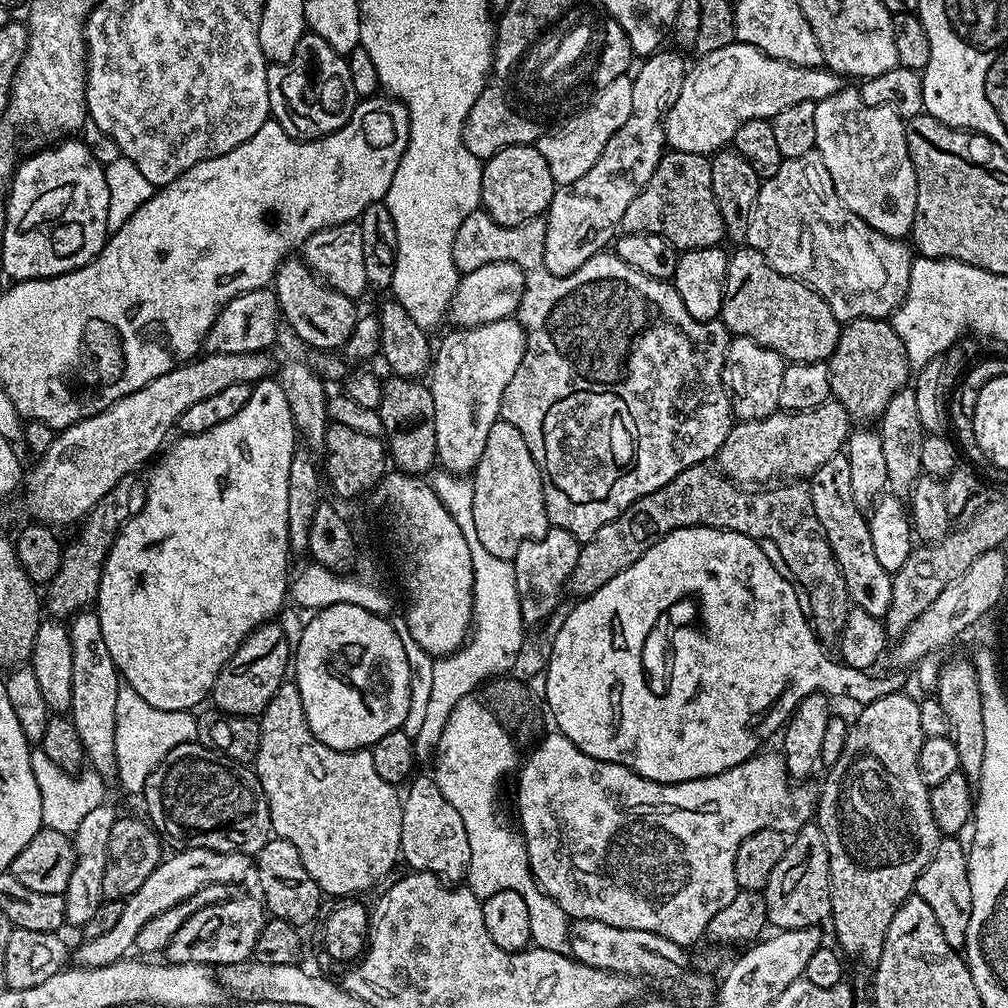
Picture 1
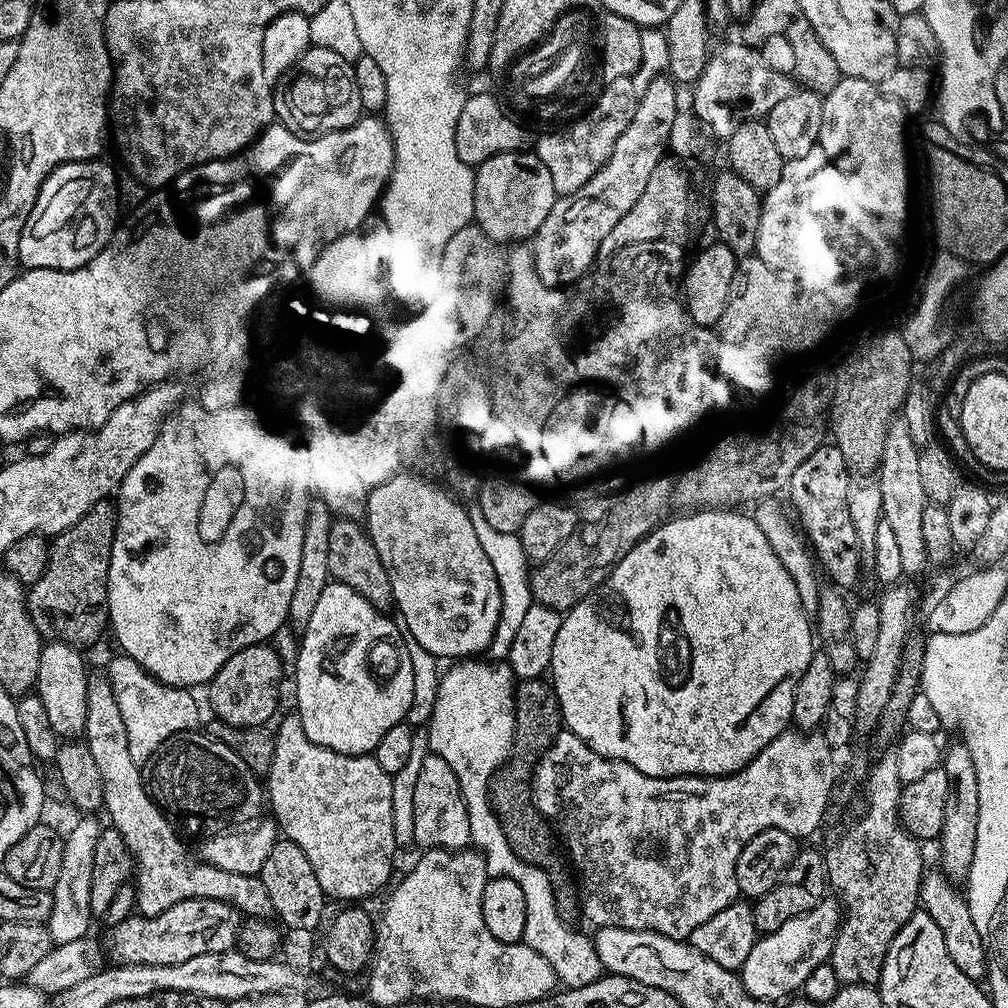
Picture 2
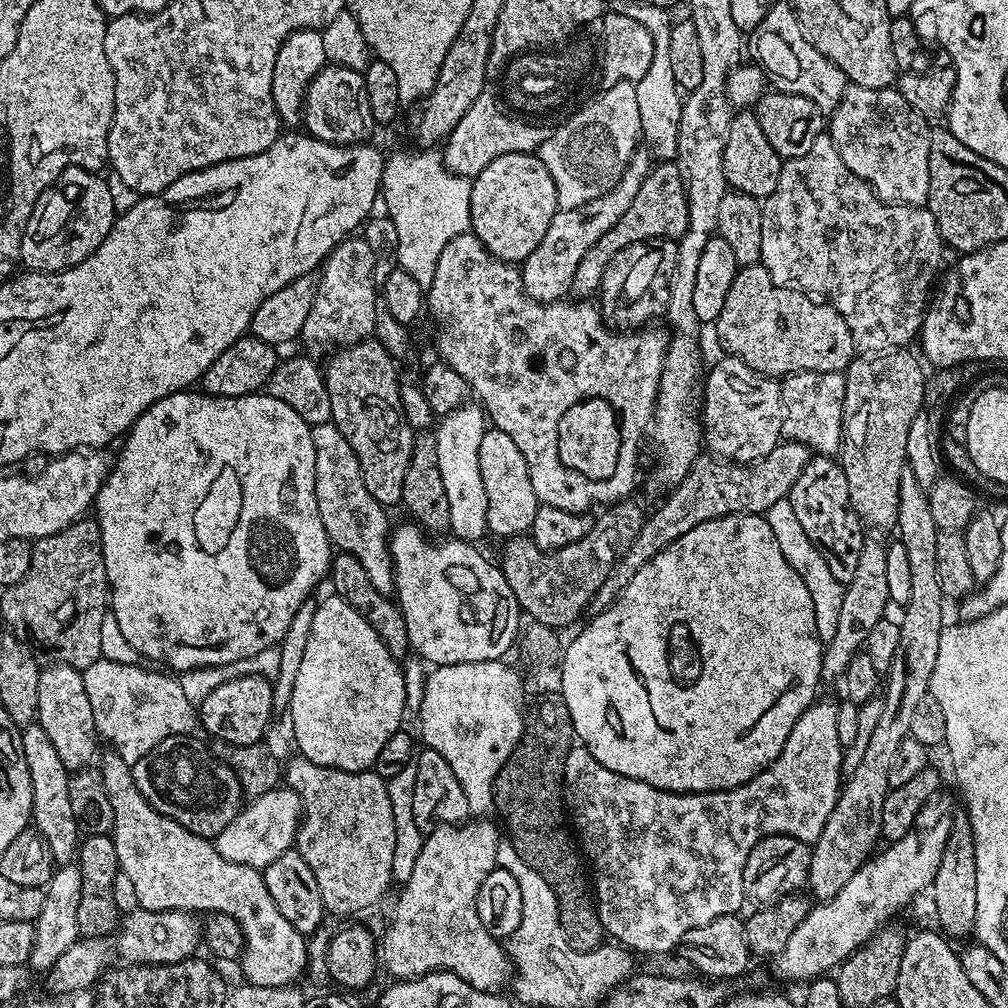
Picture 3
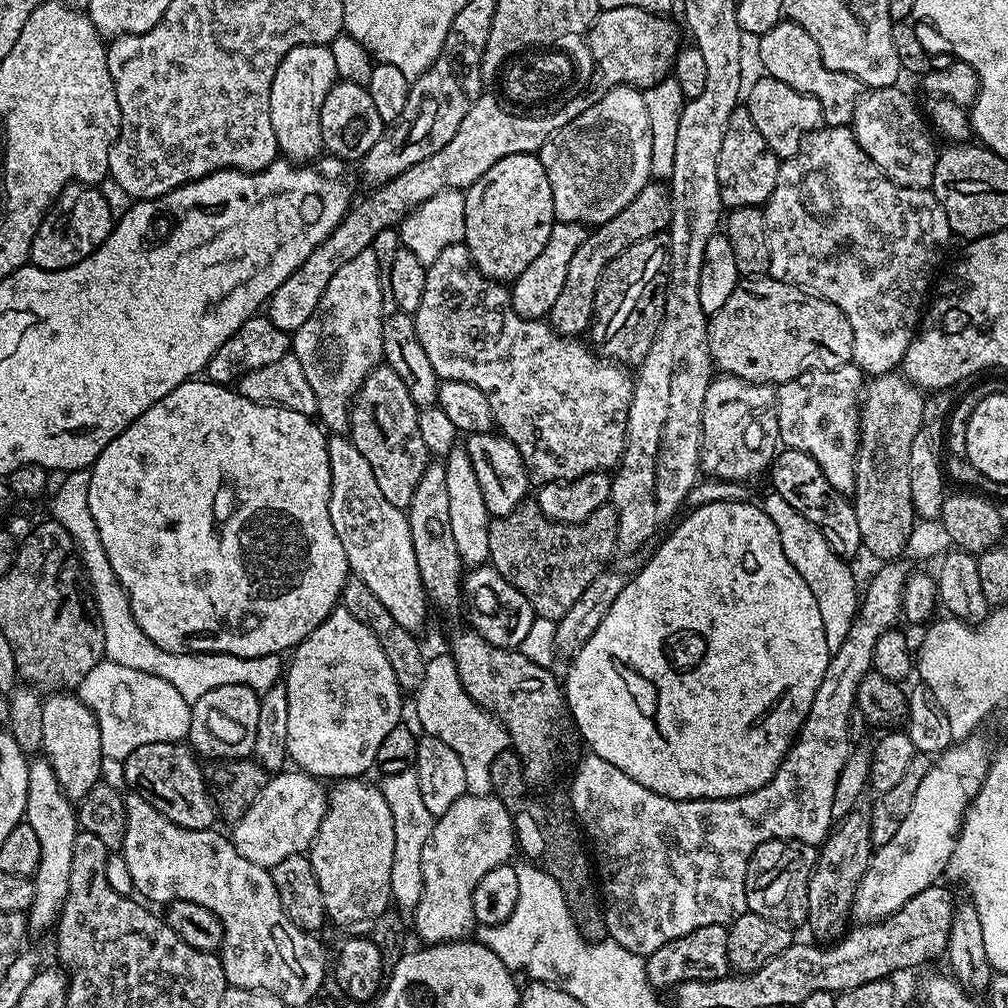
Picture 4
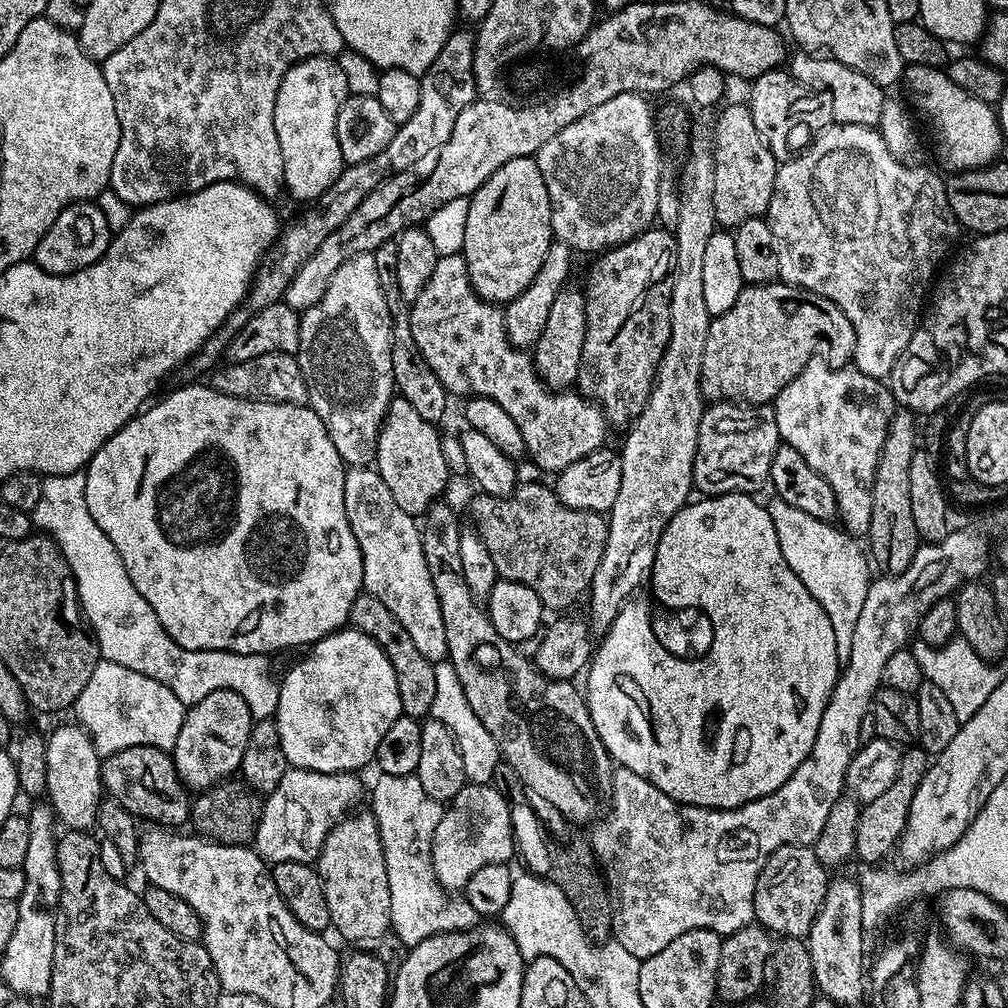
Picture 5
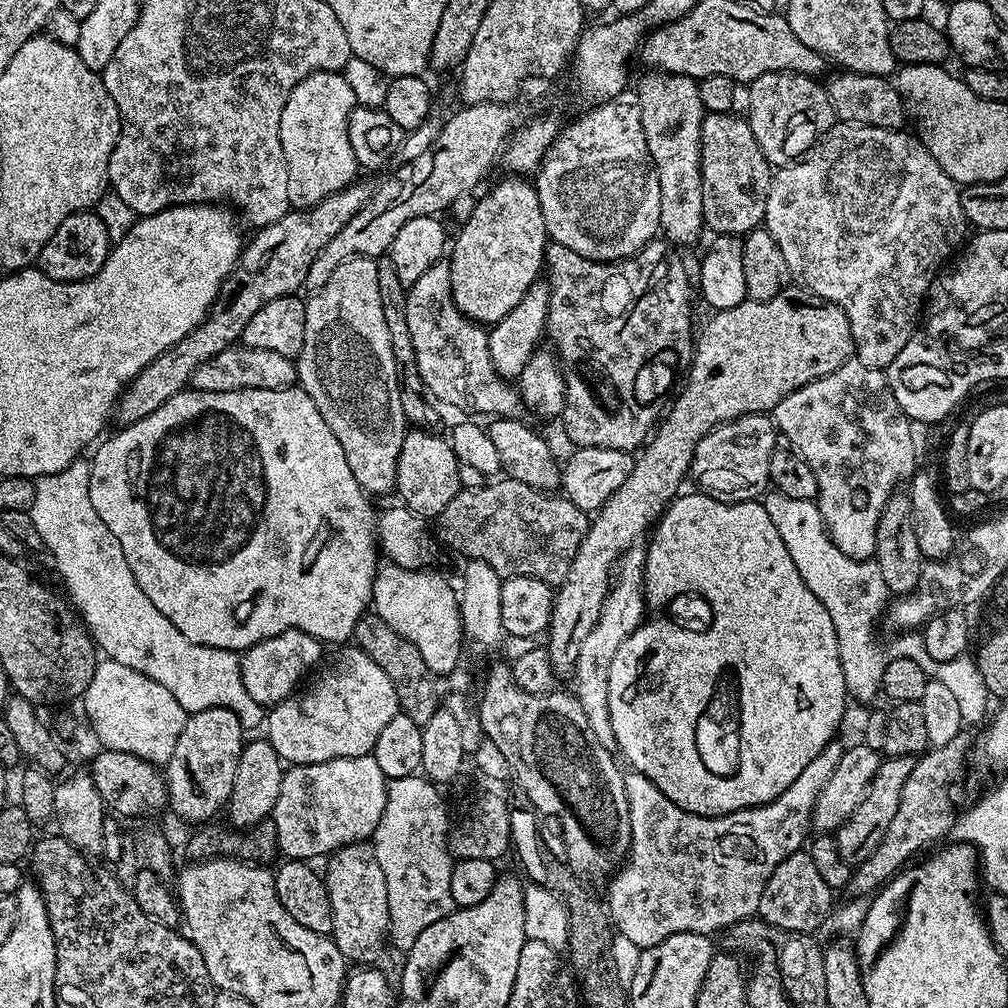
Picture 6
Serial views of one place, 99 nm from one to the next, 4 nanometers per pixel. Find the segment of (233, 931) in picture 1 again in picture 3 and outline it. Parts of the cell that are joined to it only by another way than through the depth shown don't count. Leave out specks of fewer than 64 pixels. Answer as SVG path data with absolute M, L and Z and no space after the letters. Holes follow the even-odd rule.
M138 907L127 913L119 921L116 931L106 936L84 936L76 940L66 954L61 954L58 962L46 973L49 993L61 996L67 992L82 992L91 989L109 970L117 966L135 966L137 964L177 964L197 955L196 947L202 944L202 920L199 915L191 912L155 912Z

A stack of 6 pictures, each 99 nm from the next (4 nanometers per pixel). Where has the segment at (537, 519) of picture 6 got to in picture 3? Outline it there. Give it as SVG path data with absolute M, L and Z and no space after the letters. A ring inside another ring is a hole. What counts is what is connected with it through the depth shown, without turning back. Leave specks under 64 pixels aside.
M625 498L614 504L609 504L603 509L599 517L595 517L592 528L578 542L570 542L570 546L562 546L553 552L544 552L527 535L514 536L507 541L504 548L504 560L502 567L506 582L510 582L510 590L514 590L514 598L518 598L520 611L525 617L533 621L545 624L555 630L563 630L567 624L572 624L580 616L583 608L591 605L594 594L606 582L614 562L618 562L626 554L630 542L638 538L638 530L642 530L646 519L645 509L640 509L636 498Z

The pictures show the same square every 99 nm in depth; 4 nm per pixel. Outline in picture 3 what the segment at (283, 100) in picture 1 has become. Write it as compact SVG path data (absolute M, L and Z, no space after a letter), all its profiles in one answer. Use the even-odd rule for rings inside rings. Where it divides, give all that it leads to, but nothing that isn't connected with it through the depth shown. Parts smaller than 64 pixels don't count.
M329 63L310 82L304 96L302 124L307 135L328 144L363 144L369 139L372 128L377 127L374 114L370 114L370 98L366 98L366 82L363 72Z

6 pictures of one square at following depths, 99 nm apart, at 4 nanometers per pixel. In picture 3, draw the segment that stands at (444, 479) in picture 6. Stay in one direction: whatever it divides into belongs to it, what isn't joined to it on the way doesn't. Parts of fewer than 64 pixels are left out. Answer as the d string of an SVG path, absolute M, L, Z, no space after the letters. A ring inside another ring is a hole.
M372 336L341 347L332 358L328 368L326 364L323 369L326 390L330 394L331 423L336 424L346 442L350 442L360 463L366 490L374 494L379 504L399 505L402 482L406 482L406 468L410 466L414 429L404 416L397 361L392 359L382 342Z

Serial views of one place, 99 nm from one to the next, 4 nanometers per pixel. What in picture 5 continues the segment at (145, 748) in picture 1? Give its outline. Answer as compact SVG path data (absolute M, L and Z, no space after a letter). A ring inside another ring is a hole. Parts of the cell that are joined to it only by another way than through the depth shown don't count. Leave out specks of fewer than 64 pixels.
M101 658L90 674L82 694L74 705L75 719L85 728L101 758L118 754L130 746L154 746L170 750L178 742L178 730L182 730L186 705L162 682L153 676L138 674L118 662Z

